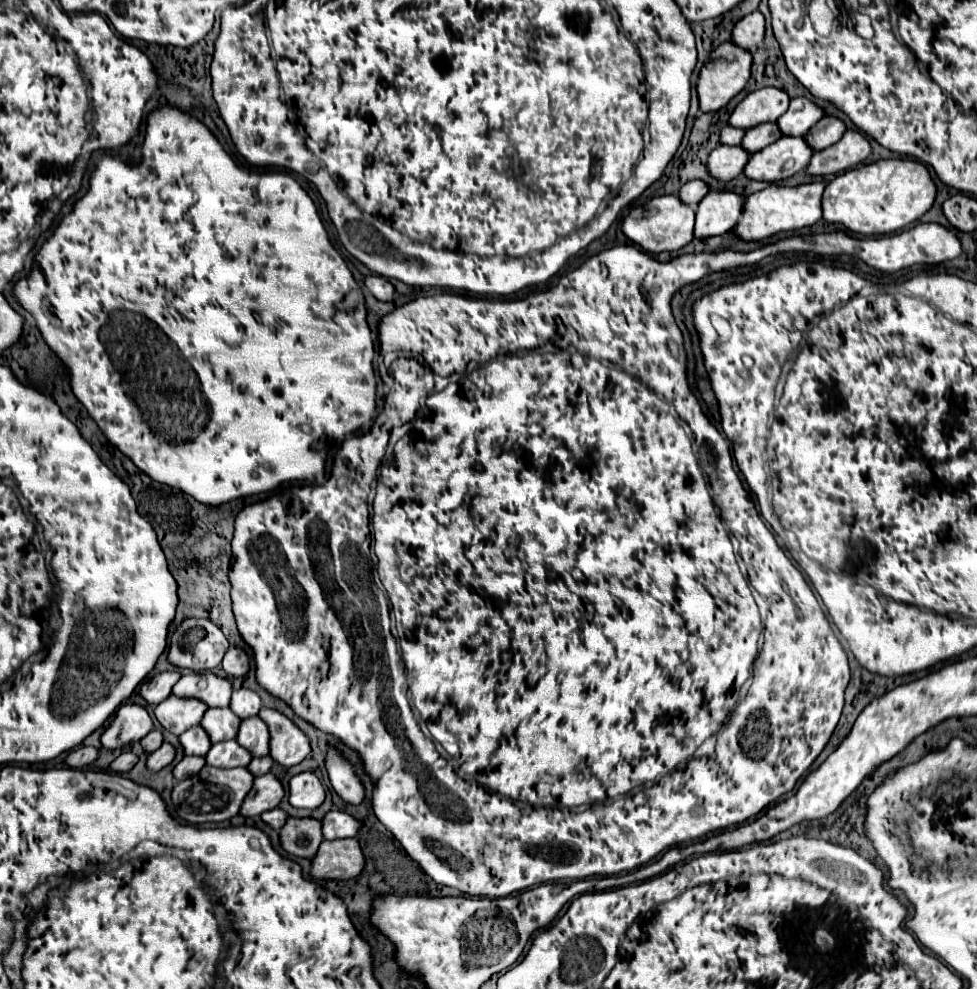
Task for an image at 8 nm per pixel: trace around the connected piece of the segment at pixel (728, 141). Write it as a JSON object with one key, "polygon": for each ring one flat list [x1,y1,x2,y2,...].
{"polygon":[[722,127,722,131,720,131,720,143,722,145,738,145,740,141,742,141,742,135,744,135,746,131,734,131,734,127]]}

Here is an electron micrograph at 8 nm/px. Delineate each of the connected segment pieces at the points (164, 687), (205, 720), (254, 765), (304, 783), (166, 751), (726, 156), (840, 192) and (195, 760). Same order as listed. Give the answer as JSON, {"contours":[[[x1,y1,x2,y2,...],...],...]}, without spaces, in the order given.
{"contours":[[[166,671,166,673,158,673,150,679,146,679,140,685,140,697,148,703,148,705,158,705,160,701,164,701,166,697,170,697,170,691,174,687,174,683,180,679,180,673,176,671]],[[208,709,200,721,200,727,208,733,212,743,234,739,240,719,230,709]],[[254,757,254,759,248,763,248,771,250,771,254,777,258,777,258,775,268,773,270,767,272,767,272,763,274,763,274,761,270,761,268,757]],[[312,771,298,773,290,779,290,789,288,789,288,801,296,809,316,809,322,805,326,793,322,783]],[[162,743,160,749,156,749,154,753,148,755,146,767,148,767,150,771,160,771,160,769,166,767,172,759,174,759,174,747,172,747,170,743]],[[716,147,706,161,706,171,718,181,732,181,742,173,742,167,748,163,746,151,740,147]],[[888,159,836,175,822,193,822,219,860,235,888,235,918,221,934,203,936,185,928,169,912,159]],[[184,757,174,769,172,769,172,775,174,779,188,779,188,775,194,775,198,773,200,769,204,767,204,757]]]}

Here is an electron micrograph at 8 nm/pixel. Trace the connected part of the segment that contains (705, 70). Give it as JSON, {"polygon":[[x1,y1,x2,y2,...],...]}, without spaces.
{"polygon":[[730,41,716,47,708,59,708,65,700,69,700,79,696,85,698,91,698,103,702,113,712,113,722,109,734,95,738,95,744,85,750,79,750,67,752,67,752,53,742,51,740,47,734,47]]}

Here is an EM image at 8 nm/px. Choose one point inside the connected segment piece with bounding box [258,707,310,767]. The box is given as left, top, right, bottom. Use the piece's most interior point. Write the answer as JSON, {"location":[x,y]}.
{"location":[288,745]}

